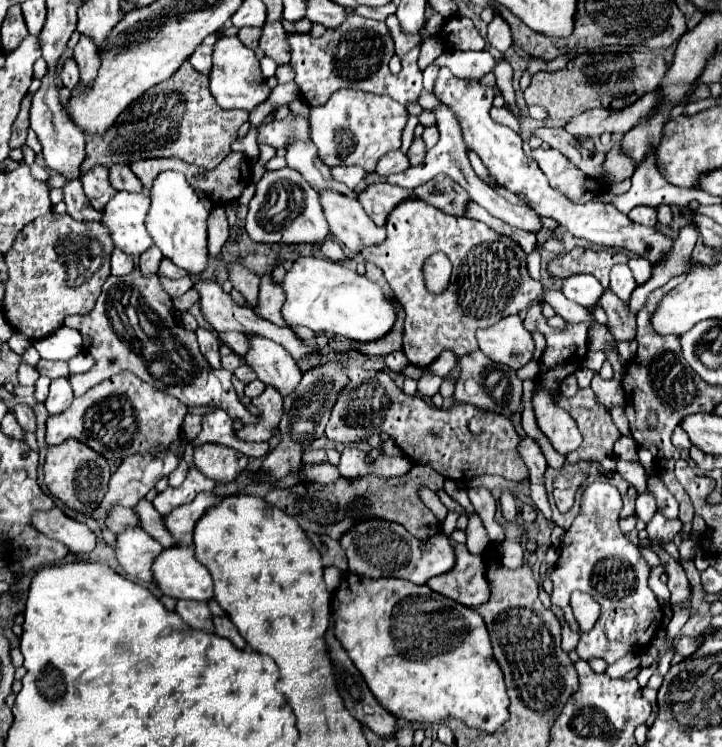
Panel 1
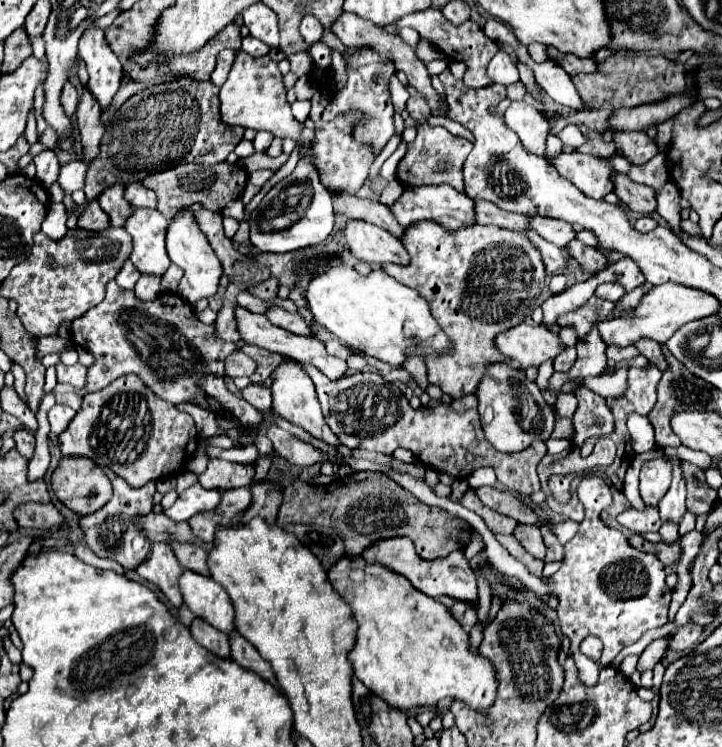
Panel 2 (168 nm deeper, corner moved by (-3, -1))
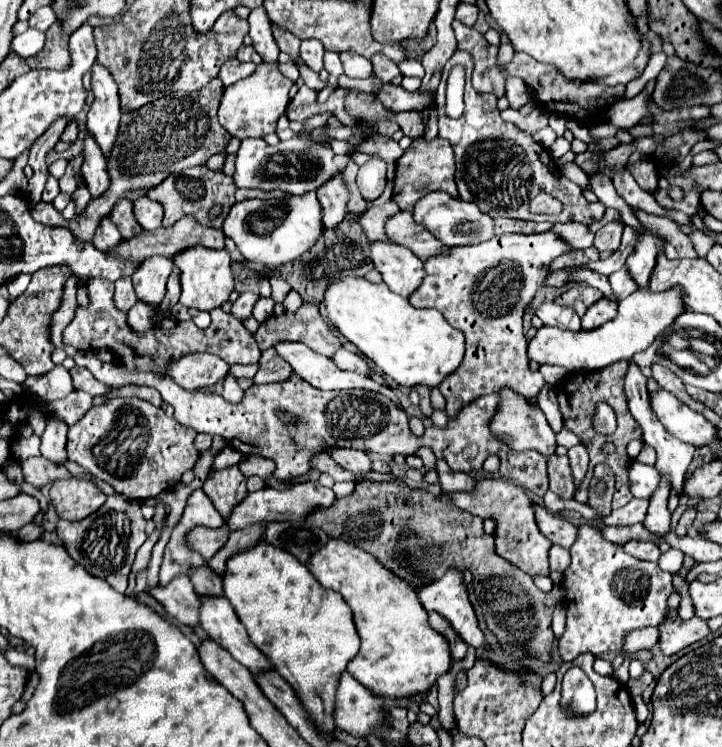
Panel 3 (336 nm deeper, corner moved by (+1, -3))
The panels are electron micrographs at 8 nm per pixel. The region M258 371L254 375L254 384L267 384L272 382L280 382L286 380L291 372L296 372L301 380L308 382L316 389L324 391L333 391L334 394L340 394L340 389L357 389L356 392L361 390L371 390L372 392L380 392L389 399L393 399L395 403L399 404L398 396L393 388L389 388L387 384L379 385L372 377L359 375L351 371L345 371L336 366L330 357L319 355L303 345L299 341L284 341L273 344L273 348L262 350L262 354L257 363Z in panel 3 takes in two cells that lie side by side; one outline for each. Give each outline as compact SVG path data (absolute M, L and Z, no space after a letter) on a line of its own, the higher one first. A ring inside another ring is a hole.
M299 341L277 342L276 344L273 344L273 348L276 350L276 353L284 359L284 361L287 361L290 364L292 371L296 372L297 376L301 377L301 380L308 382L308 384L312 385L312 387L316 387L316 389L333 391L334 394L340 394L338 393L340 389L357 389L356 392L361 390L371 390L372 392L380 392L385 396L388 396L389 399L393 399L395 403L399 404L399 398L396 391L393 388L389 388L387 384L379 385L370 376L359 375L359 373L340 369L332 362L330 357L315 353L312 349L303 345Z
M274 348L262 350L257 363L258 371L254 375L254 384L267 384L286 380L292 372L292 367L284 361Z

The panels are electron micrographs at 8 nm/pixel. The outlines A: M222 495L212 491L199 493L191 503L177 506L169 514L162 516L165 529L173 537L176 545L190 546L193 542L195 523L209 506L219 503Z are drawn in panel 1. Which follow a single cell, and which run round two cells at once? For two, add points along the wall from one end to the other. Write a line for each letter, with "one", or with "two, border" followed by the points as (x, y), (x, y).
A: one

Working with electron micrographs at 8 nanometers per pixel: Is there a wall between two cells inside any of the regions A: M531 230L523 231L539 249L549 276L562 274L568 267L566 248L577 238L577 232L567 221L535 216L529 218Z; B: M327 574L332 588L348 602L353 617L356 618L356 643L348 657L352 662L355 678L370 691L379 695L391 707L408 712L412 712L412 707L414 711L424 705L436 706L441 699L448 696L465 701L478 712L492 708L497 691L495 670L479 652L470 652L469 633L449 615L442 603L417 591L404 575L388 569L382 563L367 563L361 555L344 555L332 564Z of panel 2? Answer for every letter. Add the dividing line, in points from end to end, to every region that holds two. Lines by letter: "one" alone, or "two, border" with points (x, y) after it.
A: two, border (531, 230), (548, 240), (565, 249)
B: one

